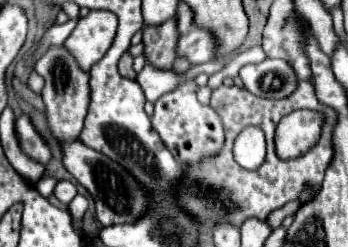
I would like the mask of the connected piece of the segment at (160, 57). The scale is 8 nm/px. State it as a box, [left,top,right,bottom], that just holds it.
[142,18,178,70]

